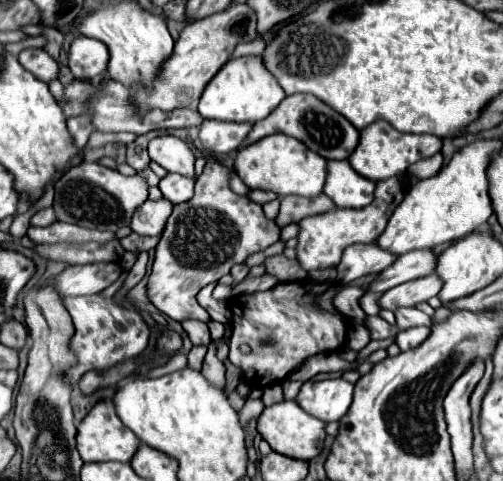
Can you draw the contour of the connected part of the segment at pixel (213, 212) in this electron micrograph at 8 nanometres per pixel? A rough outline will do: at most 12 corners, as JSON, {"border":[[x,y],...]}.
{"border":[[208,160],[174,206],[148,298],[172,320],[210,322],[196,300],[278,242],[260,204]]}

